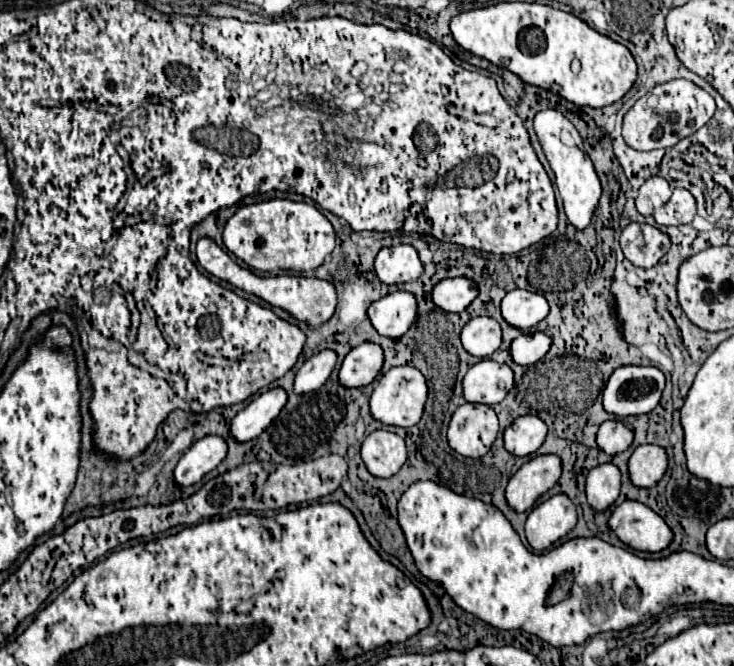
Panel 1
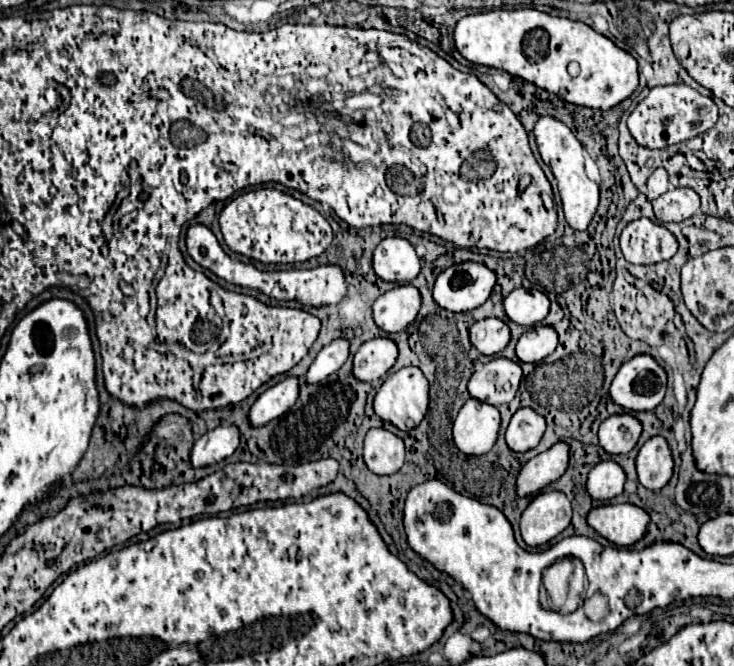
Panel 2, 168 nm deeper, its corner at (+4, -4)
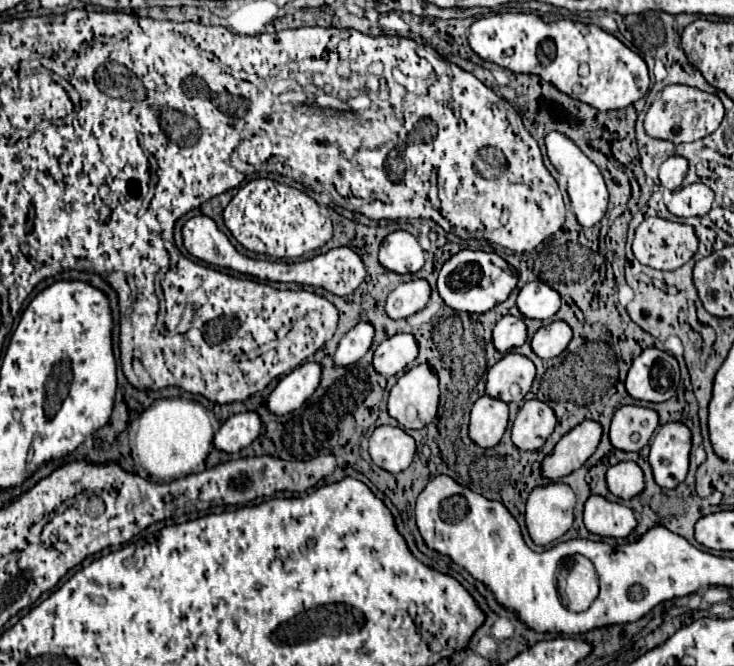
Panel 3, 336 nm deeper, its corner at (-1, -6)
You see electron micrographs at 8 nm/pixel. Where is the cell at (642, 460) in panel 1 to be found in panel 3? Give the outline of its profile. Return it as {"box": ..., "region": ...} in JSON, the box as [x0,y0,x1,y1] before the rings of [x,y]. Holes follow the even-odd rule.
{"box":[648,422,690,488],"region":[[[670,422],[658,428],[648,462],[654,472],[654,480],[660,488],[676,488],[688,474],[690,454],[690,430],[684,424]]]}

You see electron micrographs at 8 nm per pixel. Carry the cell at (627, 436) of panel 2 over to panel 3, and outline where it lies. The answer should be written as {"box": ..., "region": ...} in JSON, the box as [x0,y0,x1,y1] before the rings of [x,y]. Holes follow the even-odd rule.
{"box":[610,406,658,452],"region":[[[622,406],[610,424],[610,442],[624,452],[638,452],[658,428],[658,414],[644,406]]]}

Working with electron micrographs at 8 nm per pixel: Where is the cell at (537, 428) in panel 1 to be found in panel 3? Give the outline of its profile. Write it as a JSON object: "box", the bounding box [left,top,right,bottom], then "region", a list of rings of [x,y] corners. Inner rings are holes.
{"box":[512,400,556,450],"region":[[[528,400],[512,424],[512,442],[520,450],[538,450],[552,434],[556,426],[556,416],[540,400]]]}

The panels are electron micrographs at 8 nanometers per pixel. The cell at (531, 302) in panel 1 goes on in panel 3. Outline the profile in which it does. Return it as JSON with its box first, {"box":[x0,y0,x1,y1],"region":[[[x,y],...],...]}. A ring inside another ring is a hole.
{"box":[518,282,560,320],"region":[[[528,282],[518,294],[518,310],[524,318],[548,320],[560,308],[560,296],[544,282]]]}

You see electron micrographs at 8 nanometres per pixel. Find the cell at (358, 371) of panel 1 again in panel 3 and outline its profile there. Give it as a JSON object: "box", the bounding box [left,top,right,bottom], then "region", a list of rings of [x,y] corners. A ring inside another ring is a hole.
{"box":[372,334,418,376],"region":[[[394,334],[380,342],[372,366],[382,376],[394,376],[418,356],[418,344],[410,334]]]}

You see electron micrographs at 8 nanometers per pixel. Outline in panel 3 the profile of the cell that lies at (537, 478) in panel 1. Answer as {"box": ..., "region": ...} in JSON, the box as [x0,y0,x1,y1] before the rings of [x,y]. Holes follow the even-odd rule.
{"box":[540,420,602,480],"region":[[[584,420],[582,424],[572,428],[542,460],[540,466],[542,476],[548,480],[558,480],[562,476],[572,474],[592,456],[600,438],[602,438],[600,424],[592,420]]]}

